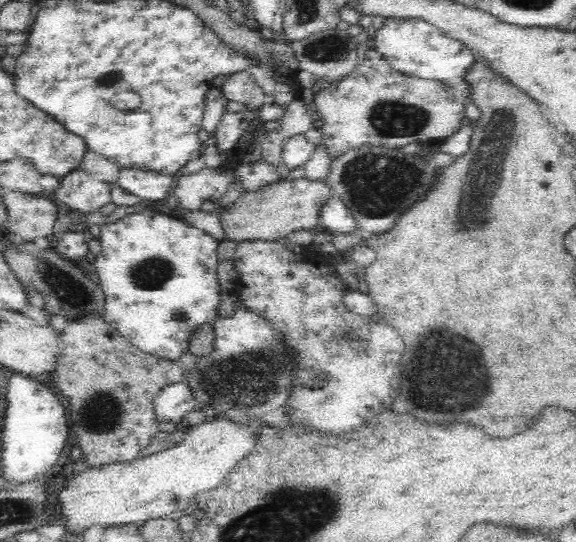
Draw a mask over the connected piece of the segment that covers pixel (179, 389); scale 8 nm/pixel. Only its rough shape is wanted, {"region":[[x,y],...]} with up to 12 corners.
{"region":[[185,380],[154,396],[157,422],[178,424],[196,408]]}

